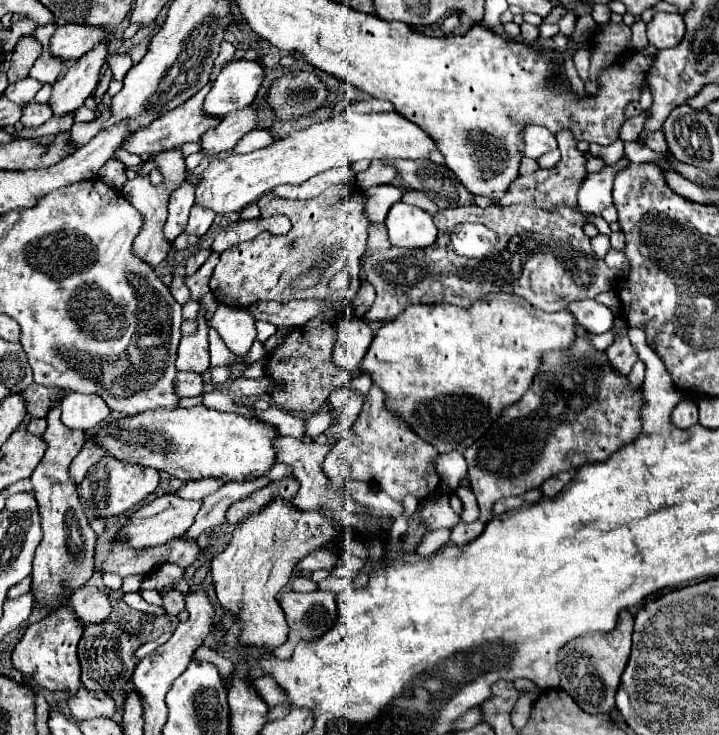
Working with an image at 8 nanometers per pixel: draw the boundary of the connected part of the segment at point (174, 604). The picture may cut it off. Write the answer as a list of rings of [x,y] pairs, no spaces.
[[[177,589],[167,591],[167,595],[163,597],[163,609],[169,615],[177,615],[179,611],[185,609],[185,595],[181,591],[177,591]]]

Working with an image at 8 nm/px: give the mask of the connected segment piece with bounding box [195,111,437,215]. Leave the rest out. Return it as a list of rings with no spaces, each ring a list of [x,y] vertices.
[[[353,111],[339,113],[333,119],[293,131],[285,139],[247,155],[229,155],[227,159],[211,159],[197,187],[195,205],[213,209],[217,215],[241,211],[255,203],[261,195],[283,183],[301,183],[309,177],[341,165],[351,165],[359,159],[427,159],[437,149],[433,137],[417,123],[405,119],[397,111],[359,115]]]

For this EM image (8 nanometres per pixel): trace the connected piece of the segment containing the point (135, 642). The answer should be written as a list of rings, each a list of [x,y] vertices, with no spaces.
[[[103,623],[85,625],[85,633],[83,633],[83,639],[79,645],[79,661],[83,667],[81,683],[87,689],[105,691],[105,693],[127,689],[133,669],[137,665],[133,653],[139,649],[139,645],[141,645],[141,641],[137,635],[131,635],[119,627],[105,627]]]

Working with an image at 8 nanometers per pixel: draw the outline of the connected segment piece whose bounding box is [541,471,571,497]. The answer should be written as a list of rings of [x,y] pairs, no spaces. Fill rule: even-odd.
[[[563,471],[563,473],[551,477],[549,481],[545,481],[545,485],[541,485],[541,491],[543,491],[543,495],[553,497],[553,495],[557,495],[569,481],[571,481],[571,473],[569,473],[569,471]]]

